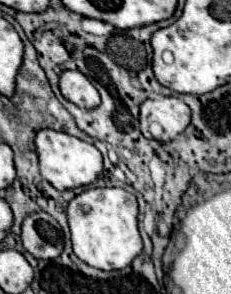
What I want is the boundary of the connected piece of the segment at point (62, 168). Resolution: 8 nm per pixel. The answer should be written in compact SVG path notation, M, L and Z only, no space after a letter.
M43 129L43 131L37 131L35 145L37 145L37 155L39 155L41 175L57 191L91 185L91 183L97 181L99 173L103 171L103 157L101 157L99 149L93 143L81 141L81 139L73 137L73 135L67 135L67 133L61 133L61 131Z

